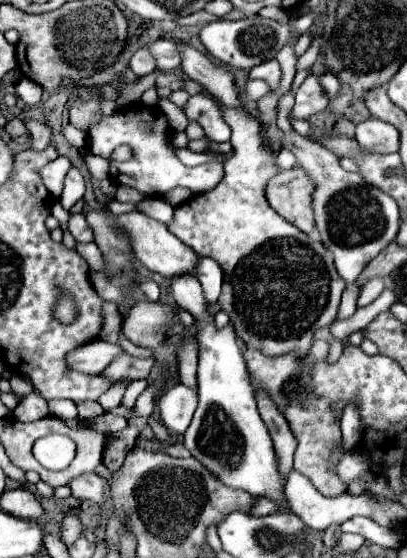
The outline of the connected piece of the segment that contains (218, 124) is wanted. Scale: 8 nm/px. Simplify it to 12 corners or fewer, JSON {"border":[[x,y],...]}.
{"border":[[205,90],[189,98],[185,116],[197,120],[213,142],[227,142],[231,128]]}

